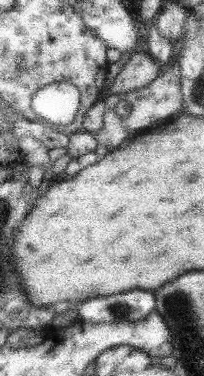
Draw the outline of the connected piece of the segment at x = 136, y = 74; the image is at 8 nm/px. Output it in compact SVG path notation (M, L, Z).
M134 53L113 81L114 94L132 92L148 86L158 78L161 64L149 53Z

